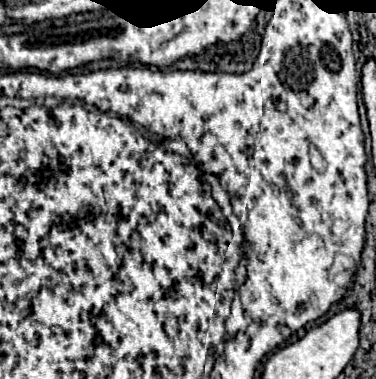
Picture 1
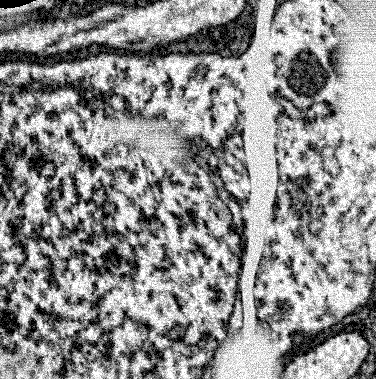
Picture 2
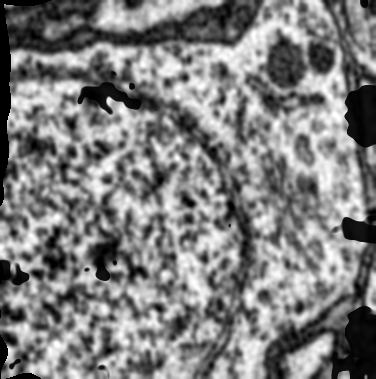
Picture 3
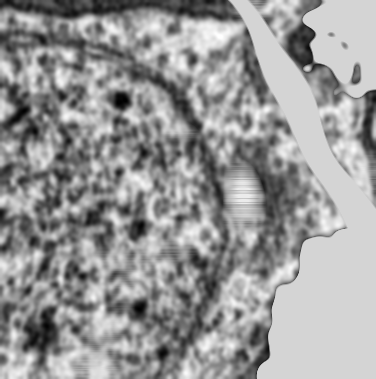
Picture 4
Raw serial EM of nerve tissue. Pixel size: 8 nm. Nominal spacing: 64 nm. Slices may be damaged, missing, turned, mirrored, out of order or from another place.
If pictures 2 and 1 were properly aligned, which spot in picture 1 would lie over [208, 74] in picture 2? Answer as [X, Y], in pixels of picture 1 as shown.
[216, 89]

